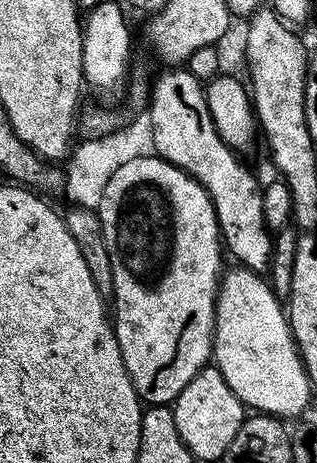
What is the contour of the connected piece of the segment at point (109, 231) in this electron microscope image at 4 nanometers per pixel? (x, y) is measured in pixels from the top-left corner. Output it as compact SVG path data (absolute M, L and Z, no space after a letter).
M157 154L151 157L137 157L117 167L113 176L105 183L105 188L97 201L99 220L103 223L103 241L109 250L109 262L113 262L113 327L117 346L121 350L121 358L125 362L125 370L129 370L129 378L137 390L140 401L144 405L165 404L174 405L175 399L193 382L193 378L203 368L208 367L213 356L213 341L215 338L215 298L219 295L219 281L225 257L225 245L221 239L219 219L215 217L215 207L209 194L187 172L182 172L168 160L162 160Z

